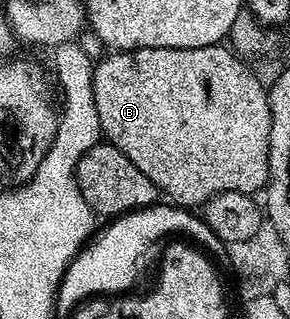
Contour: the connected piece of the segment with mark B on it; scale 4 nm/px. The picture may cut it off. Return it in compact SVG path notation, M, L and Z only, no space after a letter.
M225 45L205 46L204 48L140 48L129 52L110 52L107 58L98 58L92 76L92 96L96 98L96 116L100 116L100 128L102 138L110 145L120 148L148 180L163 195L166 194L171 203L179 208L198 208L208 199L217 194L227 194L228 192L240 192L251 196L265 191L266 181L270 175L268 168L268 144L270 143L270 133L272 132L272 116L270 115L270 96L267 87L262 86L262 82L241 62L233 49Z

